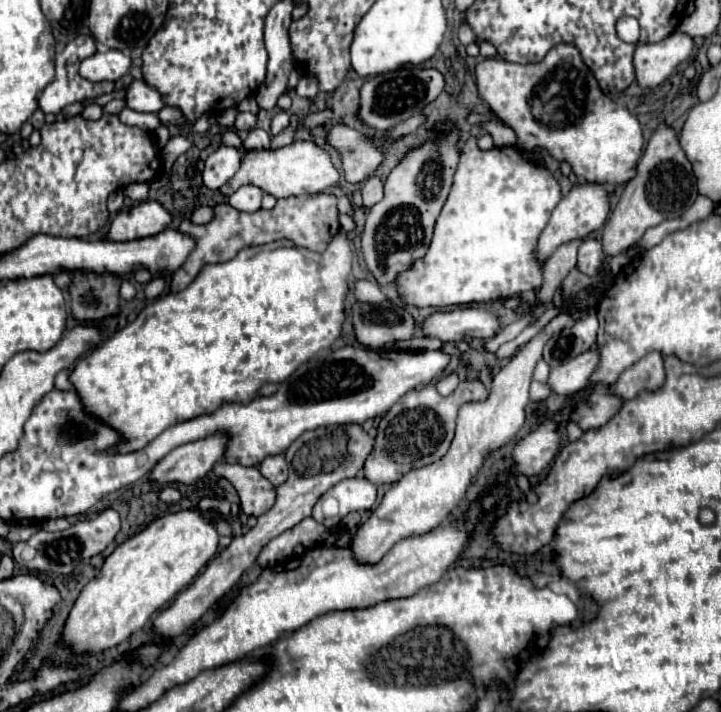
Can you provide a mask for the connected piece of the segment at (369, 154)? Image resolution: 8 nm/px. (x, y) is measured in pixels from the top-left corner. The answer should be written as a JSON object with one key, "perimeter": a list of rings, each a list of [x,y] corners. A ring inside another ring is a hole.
{"perimeter":[[[333,126],[327,138],[343,154],[343,170],[349,182],[361,182],[373,174],[383,160],[383,152],[375,142],[363,140],[361,132],[347,126]]]}

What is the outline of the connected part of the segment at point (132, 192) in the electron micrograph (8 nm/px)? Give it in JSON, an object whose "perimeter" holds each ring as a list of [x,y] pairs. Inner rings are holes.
{"perimeter":[[[129,184],[125,188],[125,196],[129,196],[131,200],[137,200],[137,202],[145,200],[147,198],[147,192],[149,192],[149,186],[147,184]]]}

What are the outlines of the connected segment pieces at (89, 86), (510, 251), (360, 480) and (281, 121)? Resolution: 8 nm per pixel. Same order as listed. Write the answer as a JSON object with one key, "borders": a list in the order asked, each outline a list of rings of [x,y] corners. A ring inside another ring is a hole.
{"borders":[[[[77,36],[75,40],[71,40],[63,52],[57,54],[55,58],[55,80],[41,92],[41,98],[39,98],[39,108],[45,112],[45,114],[59,114],[65,106],[73,104],[73,102],[81,102],[85,98],[95,98],[95,96],[101,96],[101,94],[111,94],[115,90],[115,82],[89,82],[85,78],[79,76],[79,64],[83,58],[89,58],[97,48],[97,42],[93,40],[93,36]]],[[[469,138],[461,150],[461,162],[459,162],[459,168],[455,172],[455,178],[453,178],[453,188],[451,188],[449,198],[447,198],[447,202],[445,202],[445,206],[437,218],[433,242],[431,242],[425,258],[421,262],[417,262],[417,266],[413,266],[413,270],[409,270],[409,274],[401,274],[401,278],[397,280],[399,294],[413,306],[435,306],[437,308],[437,306],[451,306],[451,304],[469,304],[469,302],[511,298],[511,296],[525,292],[525,290],[537,290],[543,282],[543,274],[541,274],[541,264],[533,258],[533,250],[535,250],[535,244],[537,244],[541,230],[547,226],[549,216],[551,216],[553,208],[559,204],[559,200],[561,200],[561,188],[555,182],[555,178],[549,174],[549,170],[527,164],[527,160],[521,156],[521,152],[517,148],[493,148],[493,150],[483,152],[477,148],[477,138]]],[[[363,476],[341,480],[337,486],[327,490],[313,506],[313,518],[327,528],[339,524],[349,512],[371,510],[377,498],[377,488]]],[[[279,112],[279,114],[275,114],[275,118],[271,120],[271,134],[275,136],[275,134],[279,134],[285,126],[289,124],[289,114],[287,112]]]]}

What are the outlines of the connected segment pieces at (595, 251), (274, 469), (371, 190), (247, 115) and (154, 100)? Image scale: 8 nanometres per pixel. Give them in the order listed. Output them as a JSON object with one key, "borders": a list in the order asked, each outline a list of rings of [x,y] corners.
{"borders":[[[[585,238],[583,244],[579,246],[579,258],[577,258],[579,272],[593,276],[603,262],[605,262],[605,254],[601,250],[601,244],[593,238]]],[[[277,454],[277,456],[265,458],[265,460],[259,464],[259,472],[261,472],[273,486],[279,486],[279,484],[285,482],[285,478],[287,478],[287,462],[285,462],[285,456],[283,456],[283,454]]],[[[379,178],[377,180],[367,180],[361,194],[363,194],[363,206],[371,208],[373,204],[377,204],[383,198],[383,182]]],[[[239,112],[237,120],[235,120],[235,130],[245,132],[245,130],[255,128],[255,124],[257,124],[257,116],[255,114],[251,114],[251,112]]],[[[135,80],[127,88],[125,100],[127,100],[127,106],[131,110],[137,110],[137,112],[159,112],[165,106],[157,88],[145,84],[143,80]]]]}

